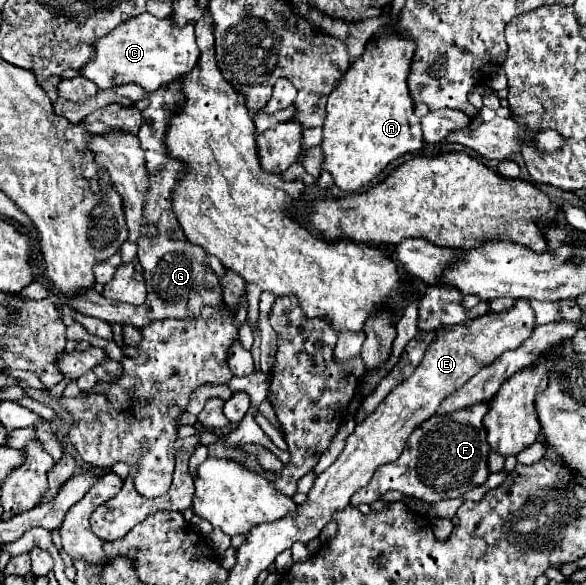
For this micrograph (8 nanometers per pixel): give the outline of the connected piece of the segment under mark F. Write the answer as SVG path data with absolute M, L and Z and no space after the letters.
M478 402L452 414L430 416L412 432L402 456L392 464L380 466L374 472L372 482L354 494L350 504L352 506L372 504L390 490L398 490L404 496L412 496L424 502L438 502L460 498L464 492L482 486L490 476L488 470L490 448L482 424L482 418L488 414L488 404L490 402Z

